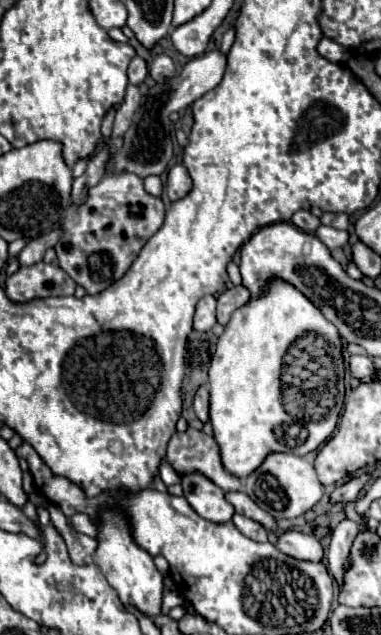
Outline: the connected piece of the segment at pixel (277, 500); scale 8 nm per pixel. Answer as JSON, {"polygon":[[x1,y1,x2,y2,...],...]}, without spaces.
{"polygon":[[271,453,261,467,243,481,243,491,269,515,281,519,295,519,309,511,323,497,323,485,317,479,313,465,293,453]]}

